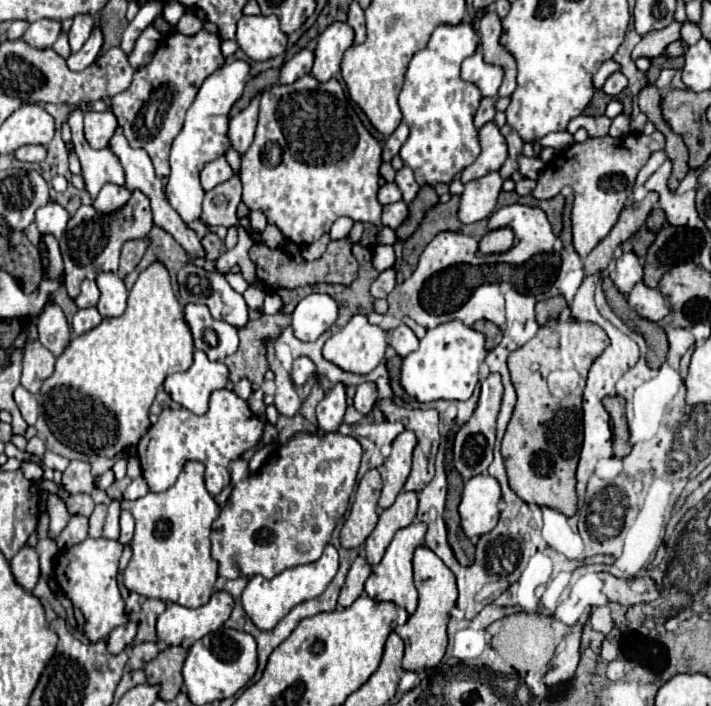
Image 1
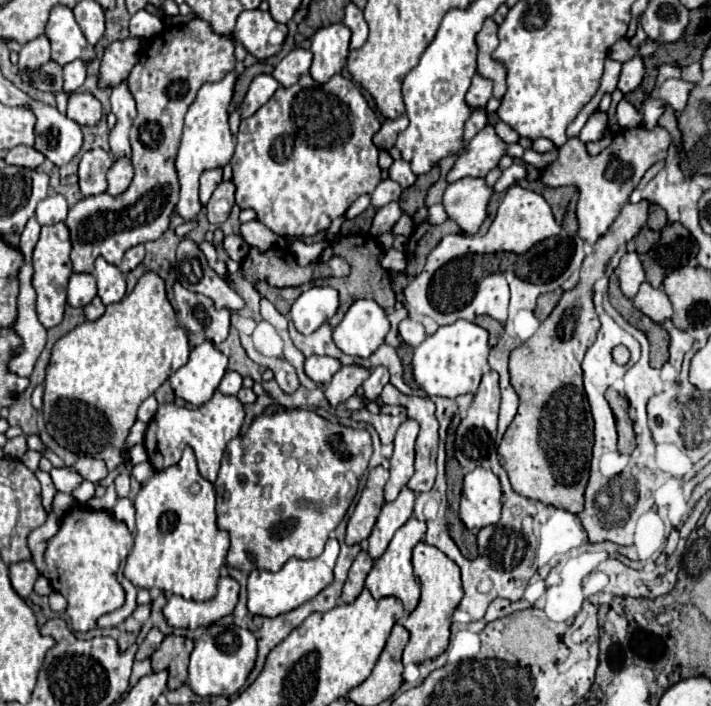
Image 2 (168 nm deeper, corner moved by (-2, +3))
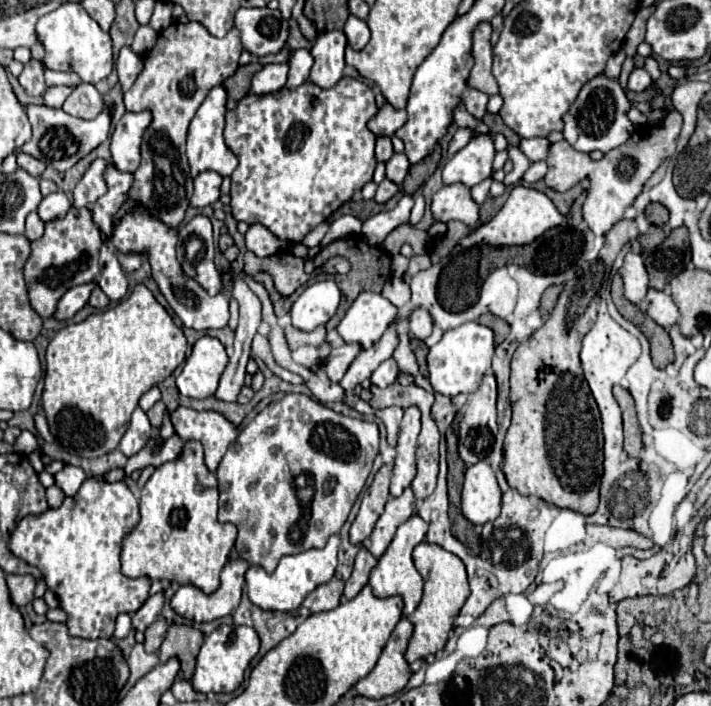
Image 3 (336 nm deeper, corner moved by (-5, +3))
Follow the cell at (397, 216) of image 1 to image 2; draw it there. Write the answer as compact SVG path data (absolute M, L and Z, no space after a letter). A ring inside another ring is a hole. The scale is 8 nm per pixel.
M396 201L380 207L378 213L376 213L376 217L374 217L374 223L372 223L370 233L372 233L372 235L388 233L388 231L392 229L392 225L400 219L400 215L402 215L402 211L400 211L400 207L398 207Z

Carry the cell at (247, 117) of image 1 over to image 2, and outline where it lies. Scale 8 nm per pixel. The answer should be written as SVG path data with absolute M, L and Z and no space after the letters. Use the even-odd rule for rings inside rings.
M258 75L252 81L252 85L250 85L248 93L246 93L246 99L244 99L242 107L240 107L240 119L252 117L274 95L274 91L278 87L280 87L280 83L272 75Z

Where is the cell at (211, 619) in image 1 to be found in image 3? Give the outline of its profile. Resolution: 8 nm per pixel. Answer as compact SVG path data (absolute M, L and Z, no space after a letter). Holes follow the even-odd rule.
M245 559L229 561L221 571L221 587L209 595L205 595L199 587L187 583L177 589L171 599L171 607L185 619L195 623L213 621L219 617L229 615L241 601L243 589L243 575L249 569Z

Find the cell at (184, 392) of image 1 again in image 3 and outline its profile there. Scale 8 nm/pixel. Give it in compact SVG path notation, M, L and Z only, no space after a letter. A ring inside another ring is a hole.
M201 337L183 365L181 375L177 377L177 387L181 395L193 399L211 397L217 391L219 377L227 367L229 357L225 347L215 337Z

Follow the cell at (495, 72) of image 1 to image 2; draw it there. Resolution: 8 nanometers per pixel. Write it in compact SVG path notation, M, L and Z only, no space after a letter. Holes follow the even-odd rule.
M476 73L472 77L472 85L470 85L468 93L466 93L466 103L472 109L486 107L486 103L488 103L490 97L492 97L492 81L486 79L486 77L482 77L480 73Z

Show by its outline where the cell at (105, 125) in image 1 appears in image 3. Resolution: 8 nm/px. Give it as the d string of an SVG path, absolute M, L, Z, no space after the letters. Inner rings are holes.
M89 83L77 85L63 103L63 111L81 119L93 119L95 115L99 115L101 109L103 109L103 97Z

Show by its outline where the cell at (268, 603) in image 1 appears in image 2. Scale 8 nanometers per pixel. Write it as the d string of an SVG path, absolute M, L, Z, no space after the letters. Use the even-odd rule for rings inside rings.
M328 539L326 549L320 557L314 559L290 559L278 573L270 571L252 571L248 577L248 611L252 615L260 617L278 617L282 613L288 613L306 601L314 599L324 587L328 587L334 579L334 565L338 559L338 541Z

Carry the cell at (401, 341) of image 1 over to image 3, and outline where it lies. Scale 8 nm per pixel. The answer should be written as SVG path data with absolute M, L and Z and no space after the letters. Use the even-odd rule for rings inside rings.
M415 309L409 317L409 327L411 327L411 335L417 339L427 339L431 335L433 329L433 317L427 309Z

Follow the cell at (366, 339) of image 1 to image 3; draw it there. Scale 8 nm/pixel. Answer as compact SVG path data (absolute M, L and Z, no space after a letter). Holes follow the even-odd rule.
M363 291L347 309L337 331L347 343L359 343L363 349L381 339L391 319L395 319L397 307L379 293Z

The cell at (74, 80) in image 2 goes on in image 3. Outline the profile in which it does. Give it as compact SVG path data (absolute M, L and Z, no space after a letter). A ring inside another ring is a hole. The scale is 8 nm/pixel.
M59 85L59 87L47 87L47 91L45 91L45 95L43 95L43 105L57 109L57 107L63 105L63 101L67 99L69 93L71 93L71 89L65 87L65 85Z

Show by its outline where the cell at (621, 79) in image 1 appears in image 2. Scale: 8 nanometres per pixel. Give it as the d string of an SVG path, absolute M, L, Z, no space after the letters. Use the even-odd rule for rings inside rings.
M634 57L634 59L630 59L622 65L622 73L620 73L620 79L618 79L618 89L622 93L630 93L640 85L642 77L644 77L644 63L642 63L640 57Z

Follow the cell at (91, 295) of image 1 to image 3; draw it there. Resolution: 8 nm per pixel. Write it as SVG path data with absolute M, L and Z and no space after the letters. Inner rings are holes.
M85 283L85 285L77 285L77 287L71 287L57 303L57 309L53 313L53 319L57 321L67 321L71 319L87 301L89 301L89 295L93 291L95 283Z

